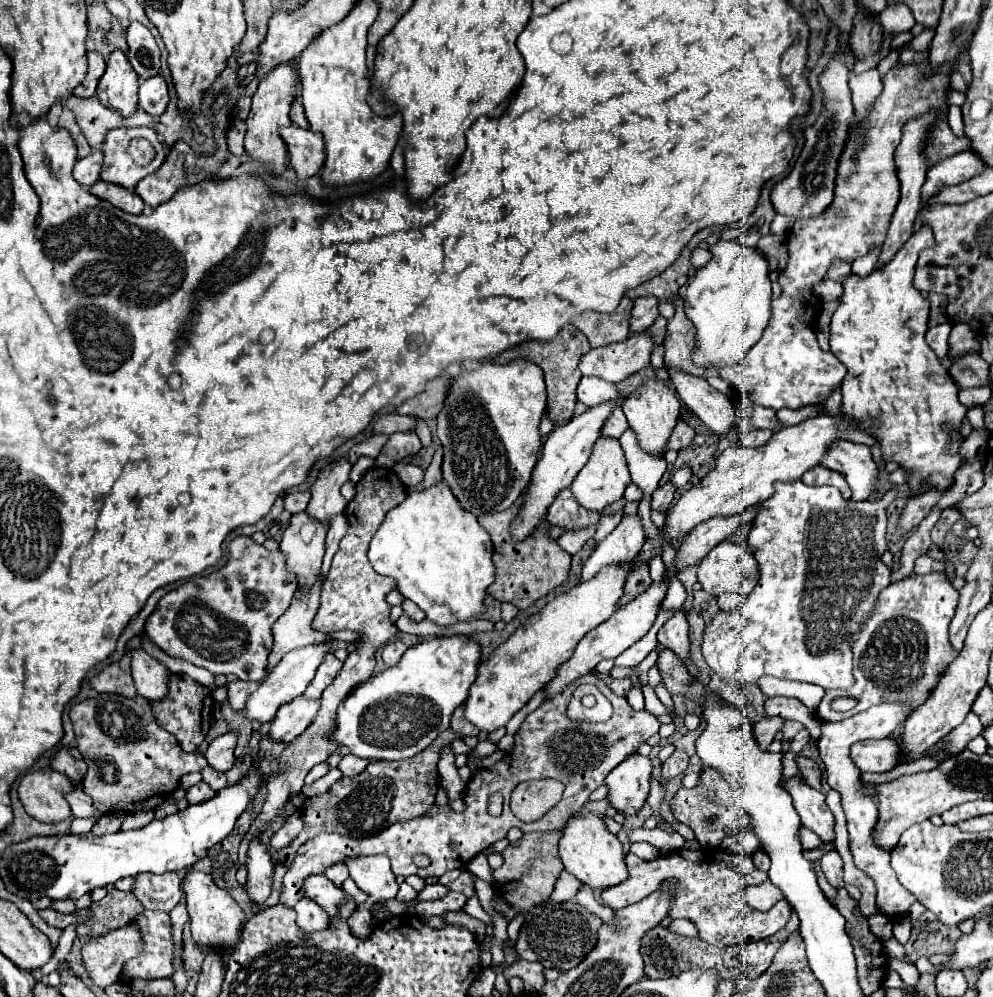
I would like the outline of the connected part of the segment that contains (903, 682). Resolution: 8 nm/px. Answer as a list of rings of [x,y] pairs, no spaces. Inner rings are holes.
[[[931,572],[927,576],[911,574],[899,582],[893,582],[883,590],[879,606],[871,616],[871,622],[863,626],[859,638],[855,638],[855,686],[839,694],[839,690],[825,692],[815,716],[827,722],[847,718],[851,712],[863,712],[879,702],[915,702],[915,708],[927,700],[937,686],[943,670],[953,662],[949,644],[949,622],[955,616],[959,602],[959,590],[949,582],[943,572]],[[835,698],[855,698],[857,706],[849,712],[835,712],[831,708]]]

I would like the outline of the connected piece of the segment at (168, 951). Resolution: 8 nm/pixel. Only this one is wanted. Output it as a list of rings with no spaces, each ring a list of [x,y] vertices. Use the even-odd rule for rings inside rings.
[[[145,910],[135,922],[143,934],[145,950],[123,966],[123,974],[129,974],[131,978],[171,978],[173,942],[169,914]]]

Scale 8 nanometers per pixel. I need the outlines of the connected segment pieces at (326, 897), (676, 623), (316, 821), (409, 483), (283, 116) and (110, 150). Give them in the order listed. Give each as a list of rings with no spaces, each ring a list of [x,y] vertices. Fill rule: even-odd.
[[[311,874],[309,878],[303,880],[303,890],[305,890],[305,896],[323,904],[323,908],[327,910],[329,914],[329,920],[335,918],[337,914],[337,906],[339,902],[343,902],[345,898],[345,892],[341,888],[335,888],[333,882],[329,882],[325,876],[321,874]]]
[[[677,610],[675,616],[669,618],[665,622],[665,626],[659,630],[657,640],[659,640],[659,644],[665,644],[669,650],[673,650],[681,658],[683,664],[687,664],[691,640],[689,640],[689,626],[687,626],[685,614],[679,614],[679,610]]]
[[[427,748],[421,754],[399,762],[369,762],[369,766],[359,776],[337,780],[327,794],[313,796],[305,802],[303,832],[287,848],[271,850],[271,856],[275,858],[275,862],[291,864],[299,846],[323,832],[341,834],[349,838],[367,838],[379,834],[395,822],[405,822],[423,816],[431,810],[437,796],[437,760],[437,754]]]
[[[395,464],[393,470],[399,474],[399,478],[403,480],[403,484],[407,488],[417,488],[421,482],[423,482],[423,476],[425,476],[425,470],[415,466],[415,464]]]
[[[289,60],[285,64],[275,66],[267,76],[261,78],[259,88],[253,96],[251,112],[247,116],[247,134],[245,134],[245,150],[251,154],[253,160],[261,160],[269,164],[269,168],[275,174],[281,174],[285,168],[285,158],[287,158],[287,148],[285,142],[279,136],[281,126],[289,126],[289,110],[295,100],[295,92],[301,90],[301,72],[299,72],[299,62]]]
[[[115,128],[107,134],[105,144],[103,144],[103,174],[101,180],[105,182],[115,182],[119,186],[125,186],[133,190],[141,178],[147,174],[155,172],[163,160],[165,160],[165,150],[161,142],[157,140],[157,132],[151,128]],[[133,138],[147,138],[155,146],[155,162],[149,162],[145,166],[139,166],[133,162],[129,156],[129,142]]]

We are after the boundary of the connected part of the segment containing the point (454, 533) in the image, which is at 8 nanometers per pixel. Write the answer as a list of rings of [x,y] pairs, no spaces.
[[[439,482],[437,486],[425,488],[421,492],[409,492],[405,502],[389,510],[381,528],[371,540],[369,560],[379,574],[395,578],[397,590],[407,600],[415,602],[427,614],[427,618],[439,626],[467,622],[487,612],[487,588],[495,582],[493,542],[489,532],[479,524],[479,520],[459,506],[447,482]]]

